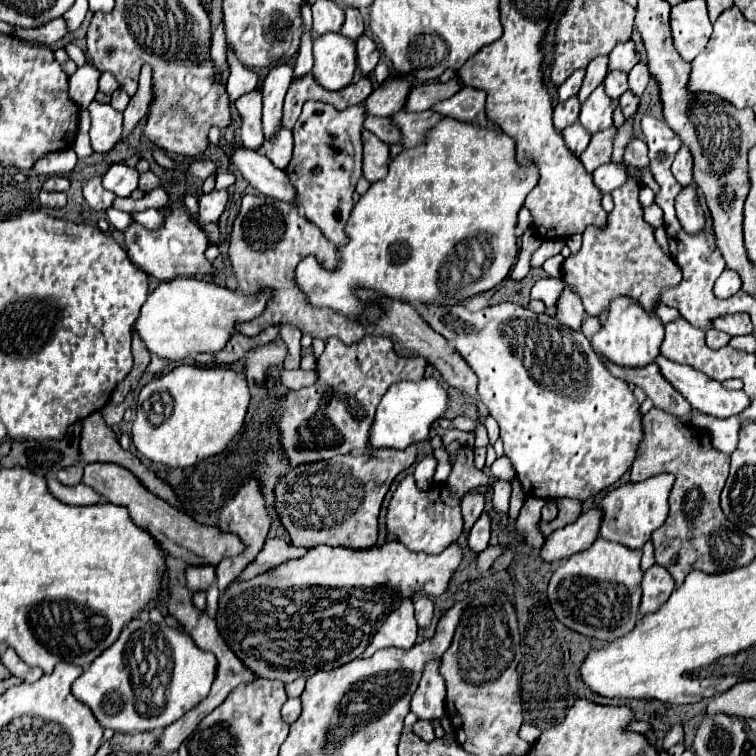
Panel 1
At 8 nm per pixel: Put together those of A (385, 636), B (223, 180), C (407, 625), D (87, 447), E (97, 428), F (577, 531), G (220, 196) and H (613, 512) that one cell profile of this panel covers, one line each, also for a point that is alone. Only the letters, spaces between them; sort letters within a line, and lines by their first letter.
A C
B
D E
F
G
H

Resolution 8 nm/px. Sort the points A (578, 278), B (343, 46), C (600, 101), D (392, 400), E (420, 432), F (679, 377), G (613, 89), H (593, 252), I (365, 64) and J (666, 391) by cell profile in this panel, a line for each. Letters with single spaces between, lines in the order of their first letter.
A H
B
C
D E
F
G
I
J

